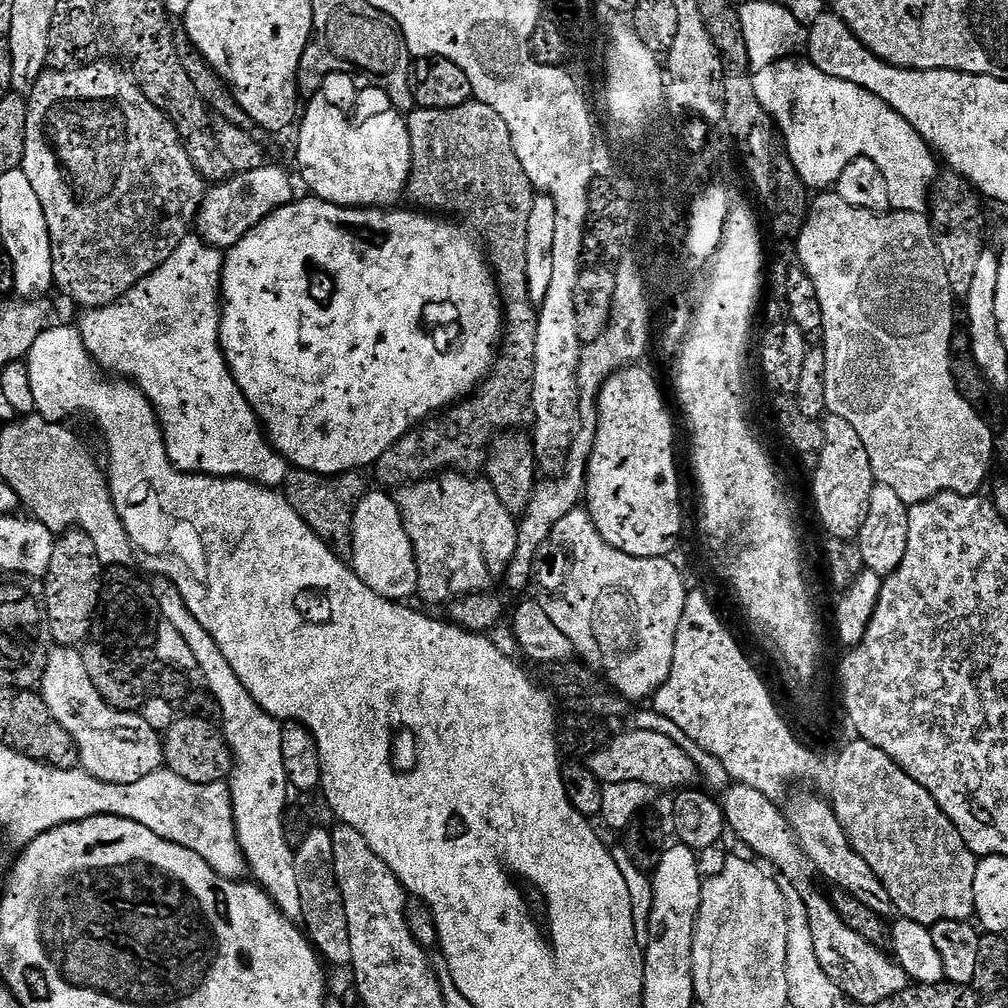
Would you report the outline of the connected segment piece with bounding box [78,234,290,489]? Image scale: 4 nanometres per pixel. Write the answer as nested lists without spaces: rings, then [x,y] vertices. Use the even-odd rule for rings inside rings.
[[[190,234],[178,246],[178,250],[174,250],[174,254],[170,254],[170,258],[166,258],[166,262],[162,262],[162,266],[158,266],[158,270],[154,270],[145,280],[134,285],[122,299],[115,300],[113,304],[107,304],[104,308],[87,309],[83,313],[84,317],[78,321],[78,327],[84,345],[101,369],[107,370],[109,368],[110,371],[120,375],[117,377],[130,378],[131,383],[139,386],[146,394],[146,398],[156,409],[156,417],[160,419],[160,429],[164,431],[164,445],[172,467],[179,472],[194,472],[197,476],[226,476],[237,480],[251,480],[266,488],[279,489],[286,482],[290,465],[266,439],[266,433],[260,420],[256,417],[256,412],[250,406],[250,402],[246,402],[238,382],[232,377],[232,371],[228,369],[228,363],[220,345],[220,309],[222,307],[220,275],[222,273],[224,273],[224,256],[221,249],[212,247],[199,235]]]

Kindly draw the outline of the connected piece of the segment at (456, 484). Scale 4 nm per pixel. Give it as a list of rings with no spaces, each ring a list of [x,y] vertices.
[[[449,470],[414,484],[405,484],[398,492],[398,503],[406,534],[412,543],[418,566],[419,599],[428,604],[447,605],[461,596],[487,593],[496,583],[505,579],[508,567],[516,549],[516,529],[518,520],[502,501],[488,481],[473,478],[459,470]]]

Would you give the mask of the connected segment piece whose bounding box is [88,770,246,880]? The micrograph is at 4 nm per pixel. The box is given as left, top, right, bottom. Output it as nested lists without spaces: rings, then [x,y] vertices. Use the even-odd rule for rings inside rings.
[[[161,770],[129,784],[106,784],[98,779],[92,788],[96,788],[96,804],[92,804],[92,812],[88,812],[90,817],[121,816],[133,820],[178,846],[186,846],[186,850],[194,850],[198,858],[205,860],[218,875],[228,880],[240,880],[245,875],[244,855],[236,841],[236,823],[232,818],[232,793],[227,783],[195,784],[186,778],[178,778],[178,774]]]

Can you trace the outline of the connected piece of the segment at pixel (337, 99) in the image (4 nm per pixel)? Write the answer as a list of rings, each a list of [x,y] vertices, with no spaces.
[[[333,72],[307,103],[298,124],[300,174],[317,199],[344,208],[390,208],[403,199],[413,170],[408,122],[395,110],[376,123],[356,118],[356,108],[344,106],[355,82],[349,73]]]

